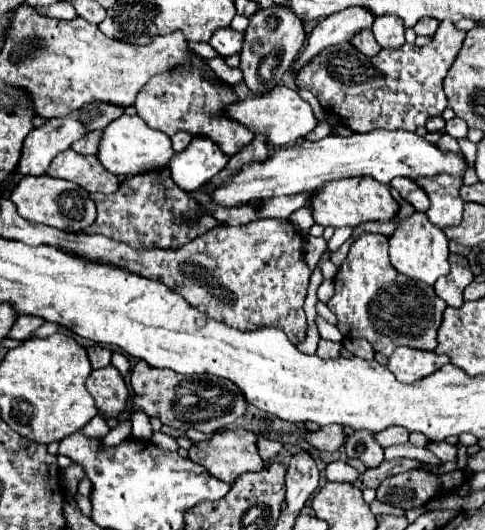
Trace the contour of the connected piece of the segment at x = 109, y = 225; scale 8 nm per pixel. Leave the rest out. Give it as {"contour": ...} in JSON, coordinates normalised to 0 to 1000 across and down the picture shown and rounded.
{"contour":[[[344,321],[336,325],[299,325],[249,343],[249,351],[270,351],[266,358],[245,355],[237,366],[188,366],[188,377],[200,391],[200,413],[177,432],[184,442],[212,442],[233,453],[258,457],[270,468],[373,468],[390,453],[414,445],[423,434],[447,426],[447,415],[423,408],[414,423],[381,426],[373,423],[373,400],[402,392],[402,377],[357,347]]]}

